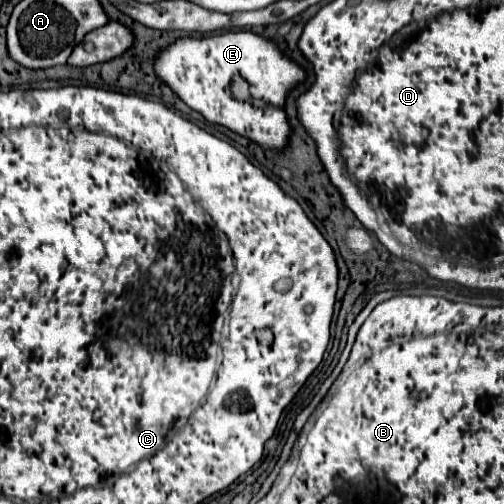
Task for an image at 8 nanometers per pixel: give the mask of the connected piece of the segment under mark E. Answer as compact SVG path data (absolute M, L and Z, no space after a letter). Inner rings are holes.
M237 31L237 33L221 33L221 35L213 35L213 37L201 37L201 39L177 39L173 45L169 45L167 49L163 49L155 61L155 71L157 75L195 111L199 111L207 121L211 123L219 123L225 125L227 129L259 143L265 149L283 149L289 141L291 135L291 127L287 123L285 111L283 111L283 101L287 91L297 83L305 79L305 71L301 67L297 67L295 63L289 61L289 57L285 57L275 43L249 33L249 31ZM241 75L247 83L249 83L249 99L247 101L239 101L233 91L231 91L231 83L233 77Z

